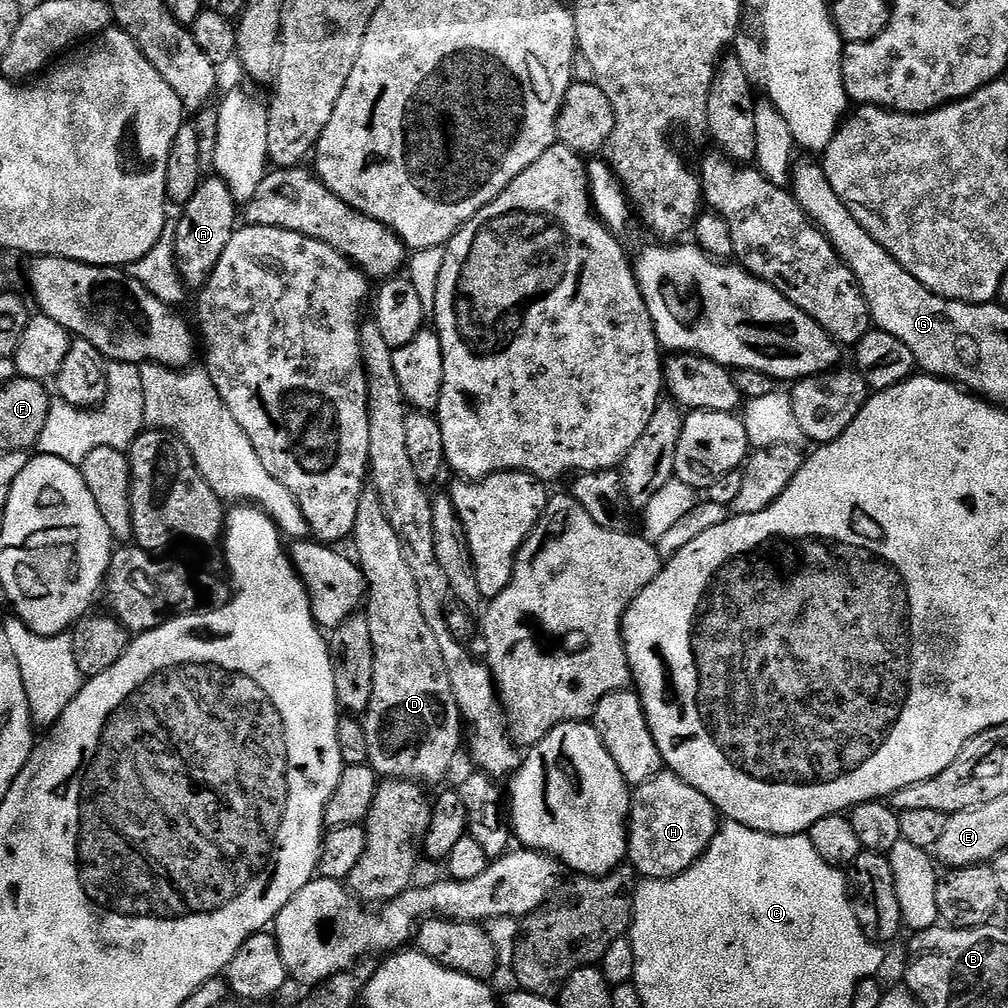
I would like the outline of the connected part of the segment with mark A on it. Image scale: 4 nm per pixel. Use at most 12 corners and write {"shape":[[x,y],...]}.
{"shape":[[201,179],[176,222],[176,269],[204,287],[238,227],[224,180]]}

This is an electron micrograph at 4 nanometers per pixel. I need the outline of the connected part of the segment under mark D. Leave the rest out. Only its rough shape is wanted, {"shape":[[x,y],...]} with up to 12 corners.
{"shape":[[376,487],[350,537],[374,644],[377,777],[436,784],[460,707]]}

